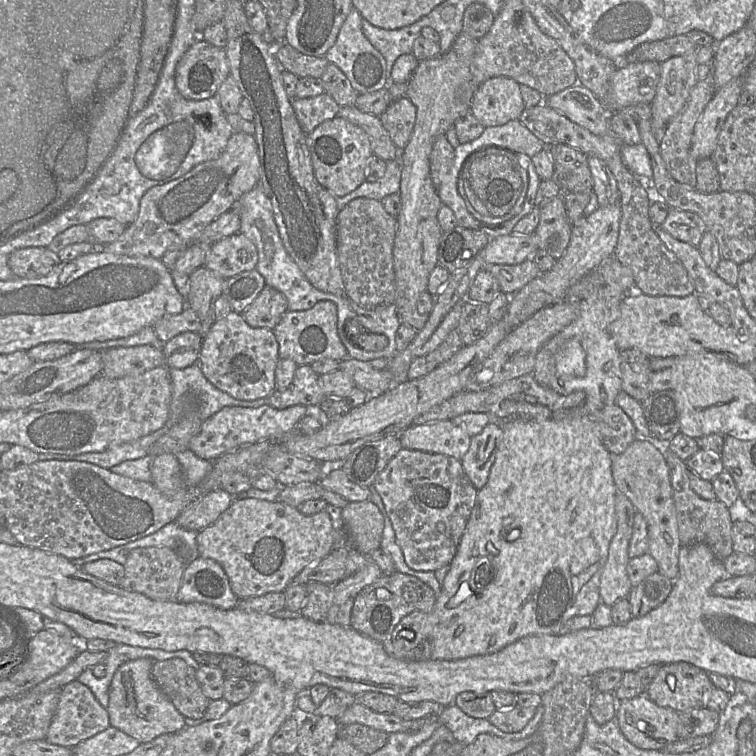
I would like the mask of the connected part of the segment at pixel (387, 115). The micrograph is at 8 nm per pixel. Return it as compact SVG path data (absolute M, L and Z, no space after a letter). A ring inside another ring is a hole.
M404 96L391 102L379 119L398 150L404 149L416 120L416 107L411 100Z

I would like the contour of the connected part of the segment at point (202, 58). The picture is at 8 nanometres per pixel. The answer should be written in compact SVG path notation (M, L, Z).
M198 38L176 67L176 87L188 100L214 96L230 75L226 50Z

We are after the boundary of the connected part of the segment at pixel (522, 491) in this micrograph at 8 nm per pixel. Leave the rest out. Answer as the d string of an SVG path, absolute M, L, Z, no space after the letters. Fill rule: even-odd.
M618 283L601 285L593 294L580 302L578 318L549 340L537 353L532 375L538 383L562 395L569 395L577 391L582 391L586 394L586 400L581 405L579 415L564 420L546 419L536 421L519 418L506 420L503 425L503 440L491 467L488 481L477 492L475 505L459 541L456 554L449 564L449 571L442 583L441 592L436 598L434 608L431 612L415 610L401 619L392 634L392 641L397 649L412 650L420 642L428 639L432 642L431 658L433 660L459 660L471 656L488 655L498 652L507 645L526 636L559 634L569 619L575 616L591 616L600 604L600 577L607 561L610 542L618 526L615 508L618 491L612 475L613 456L606 449L600 438L599 429L596 425L596 415L605 407L615 404L618 394L622 391L621 351L610 336L608 328L611 323L620 317L621 302L626 294ZM572 339L578 340L586 353L586 373L583 377L560 377L555 368L556 354L566 342Z

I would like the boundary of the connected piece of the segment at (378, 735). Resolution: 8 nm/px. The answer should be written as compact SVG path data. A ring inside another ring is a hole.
M353 723L342 726L339 737L368 755L385 746L389 734L359 723Z

